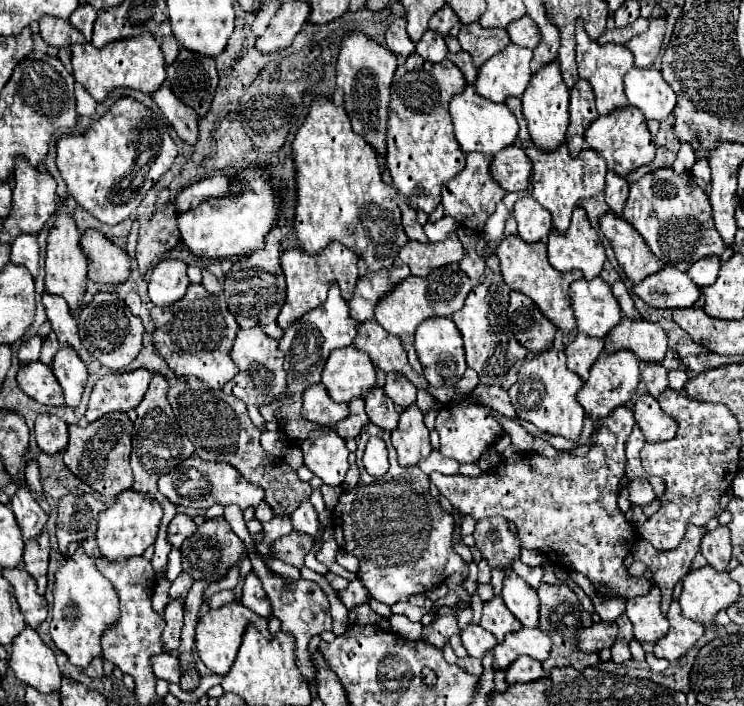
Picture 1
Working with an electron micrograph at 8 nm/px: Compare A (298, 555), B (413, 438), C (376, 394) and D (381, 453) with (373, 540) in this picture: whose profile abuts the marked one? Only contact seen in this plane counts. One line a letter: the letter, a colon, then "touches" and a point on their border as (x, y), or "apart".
A: apart
B: touches (399, 464)
C: touches (380, 426)
D: touches (376, 436)

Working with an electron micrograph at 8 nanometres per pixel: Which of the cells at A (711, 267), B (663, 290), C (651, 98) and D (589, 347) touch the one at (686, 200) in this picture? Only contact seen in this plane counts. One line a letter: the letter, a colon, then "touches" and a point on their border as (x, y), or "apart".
A: touches (701, 258)
B: touches (676, 268)
C: apart
D: apart

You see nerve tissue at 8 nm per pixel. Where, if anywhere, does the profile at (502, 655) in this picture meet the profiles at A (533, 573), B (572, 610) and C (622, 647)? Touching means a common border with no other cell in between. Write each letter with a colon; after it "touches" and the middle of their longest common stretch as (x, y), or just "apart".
A: apart
B: touches (549, 639)
C: apart

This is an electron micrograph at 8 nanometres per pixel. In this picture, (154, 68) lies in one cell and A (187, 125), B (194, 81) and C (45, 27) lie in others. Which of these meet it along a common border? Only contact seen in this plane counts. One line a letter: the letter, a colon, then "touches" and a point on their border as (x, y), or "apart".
A: touches (158, 89)
B: touches (165, 75)
C: touches (77, 43)

